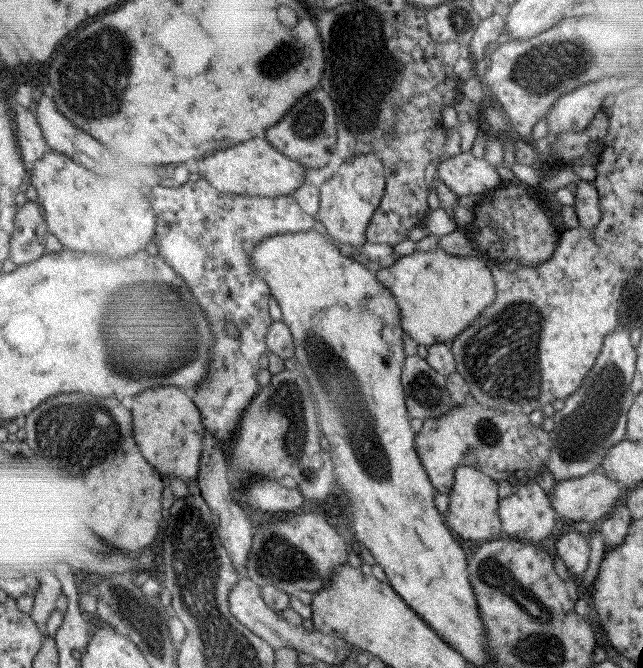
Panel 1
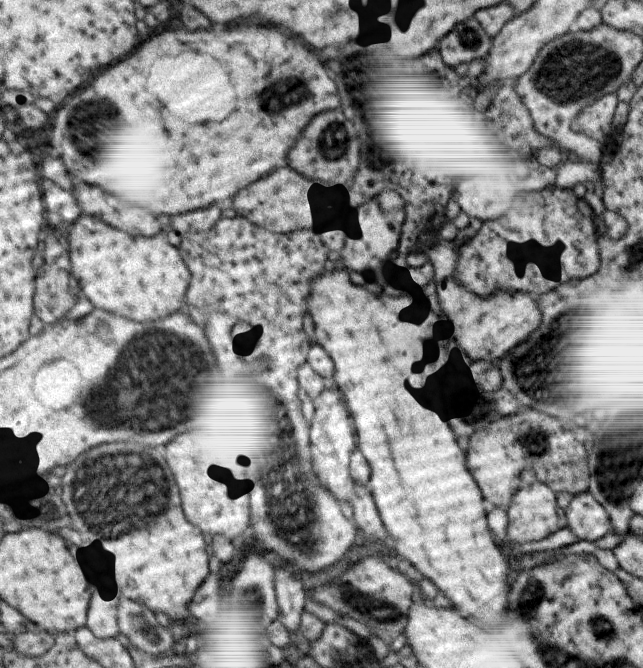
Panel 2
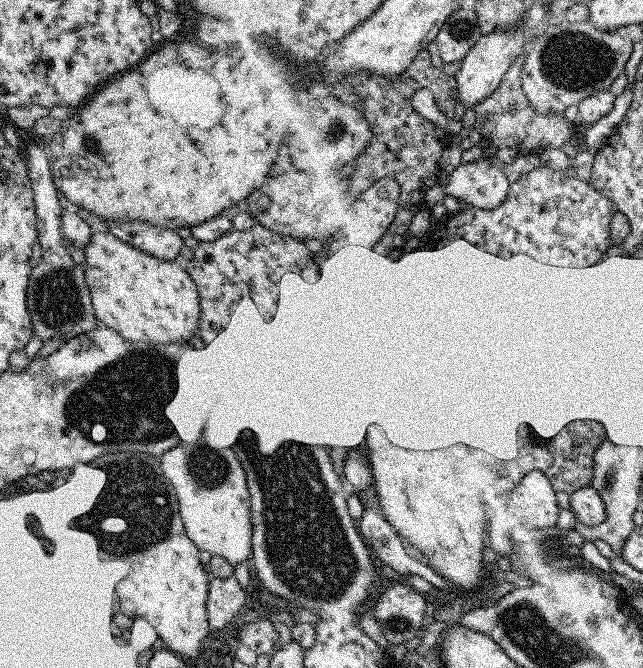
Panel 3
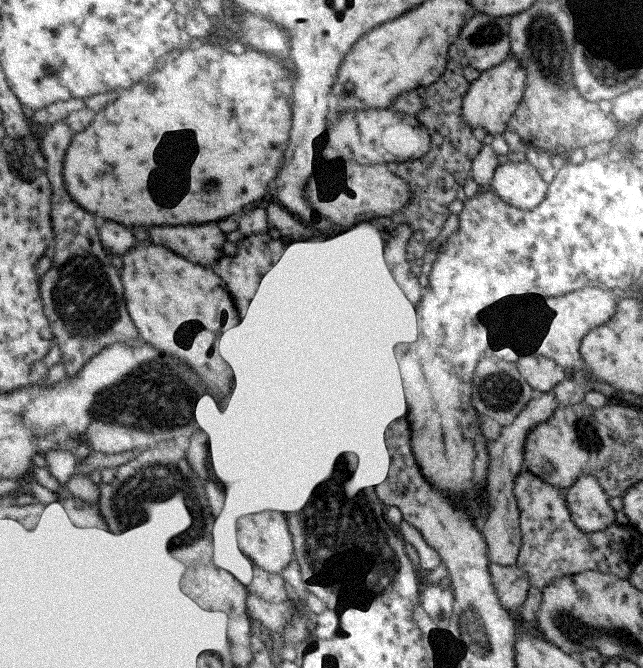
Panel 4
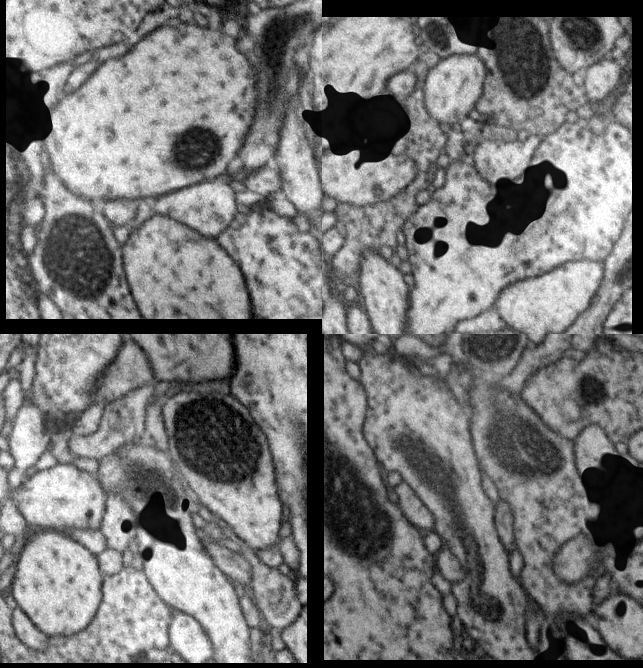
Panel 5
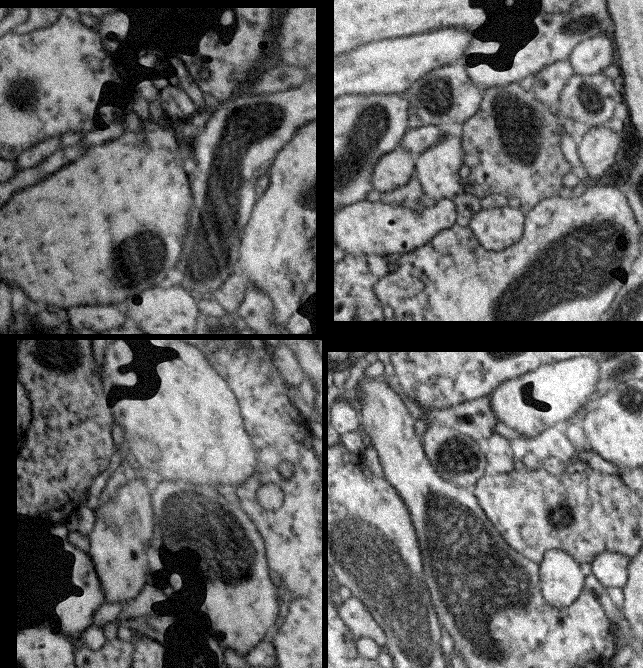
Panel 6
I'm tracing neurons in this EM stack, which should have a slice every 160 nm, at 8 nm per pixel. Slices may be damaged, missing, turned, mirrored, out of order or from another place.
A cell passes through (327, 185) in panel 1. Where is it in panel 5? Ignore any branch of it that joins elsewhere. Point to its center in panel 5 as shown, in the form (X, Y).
(384, 292)

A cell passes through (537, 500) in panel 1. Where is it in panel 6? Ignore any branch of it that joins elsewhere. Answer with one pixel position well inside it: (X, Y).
(611, 569)

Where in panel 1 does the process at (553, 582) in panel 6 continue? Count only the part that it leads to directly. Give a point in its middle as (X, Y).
(473, 500)

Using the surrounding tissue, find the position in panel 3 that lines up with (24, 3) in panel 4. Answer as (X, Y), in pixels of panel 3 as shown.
(1, 7)

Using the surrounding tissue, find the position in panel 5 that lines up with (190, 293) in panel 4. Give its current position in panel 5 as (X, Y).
(187, 252)

